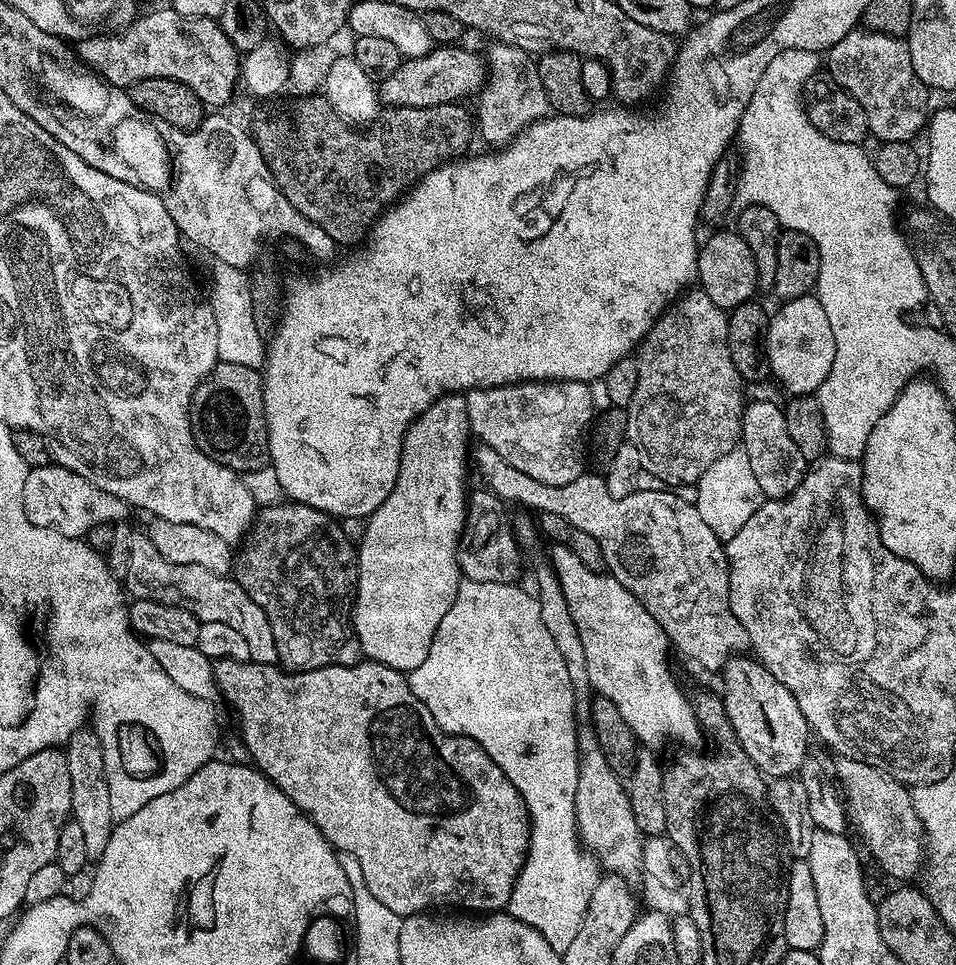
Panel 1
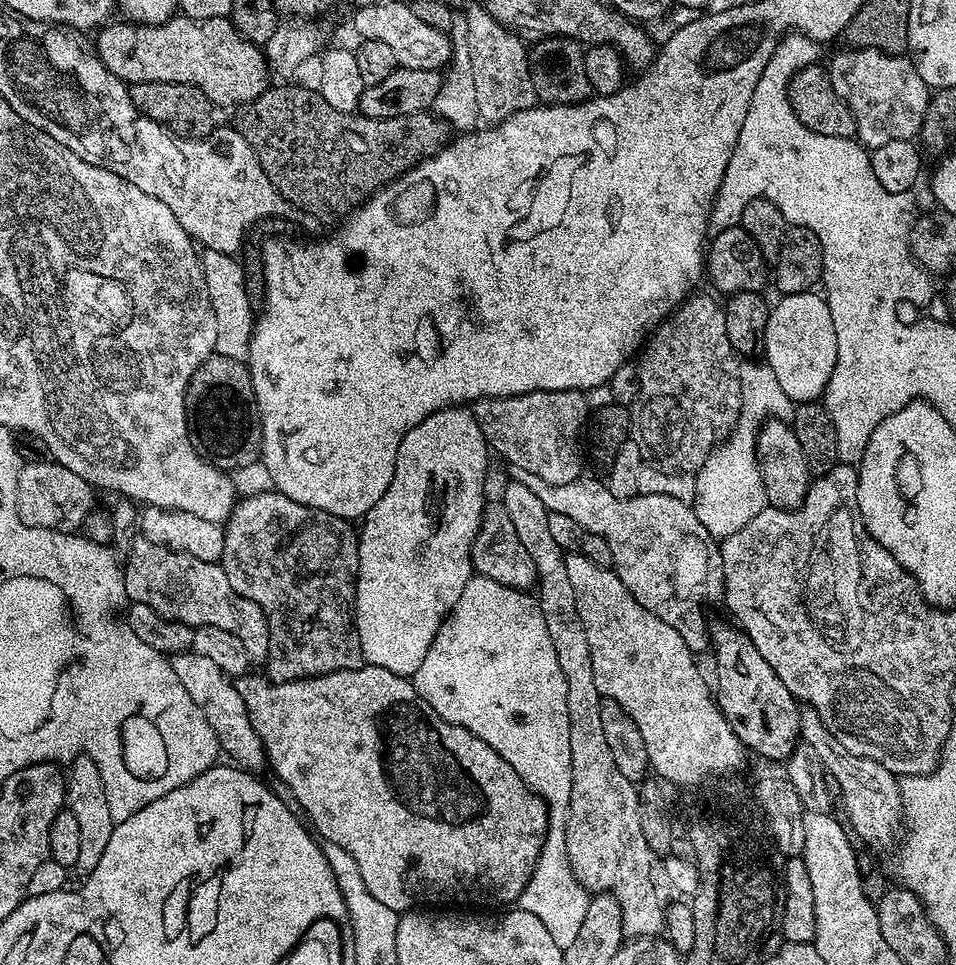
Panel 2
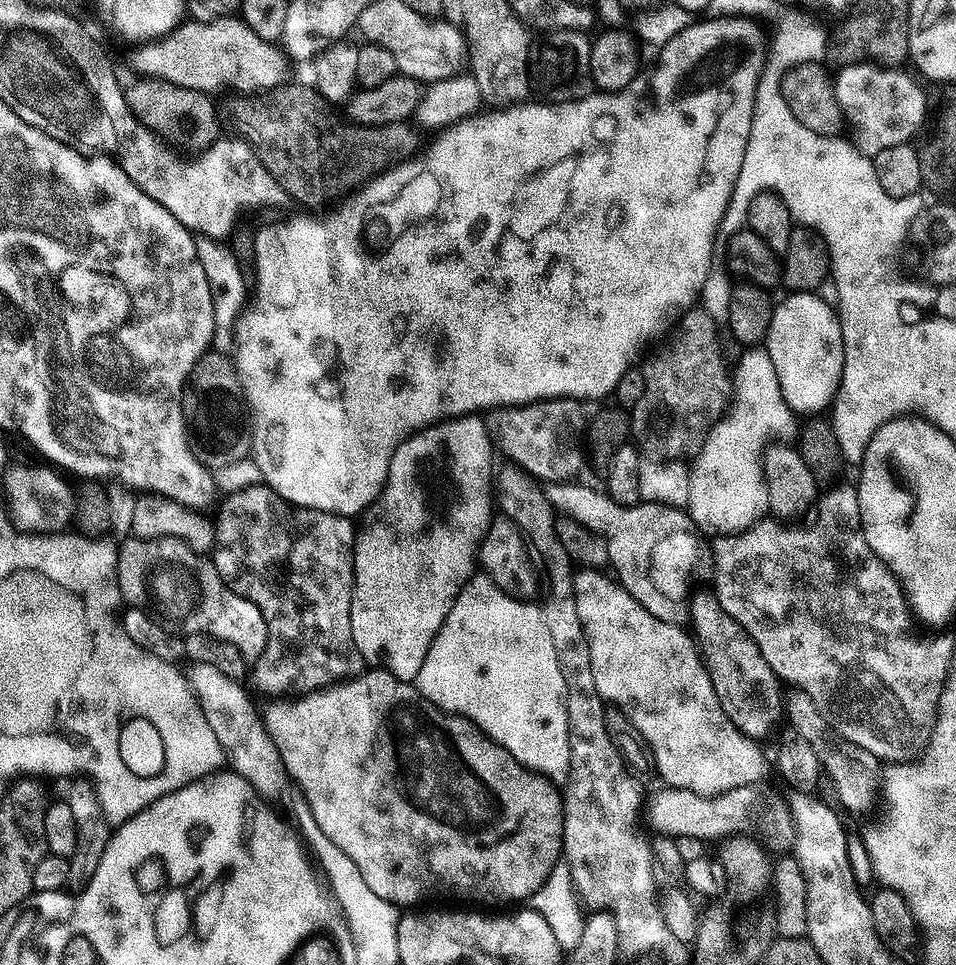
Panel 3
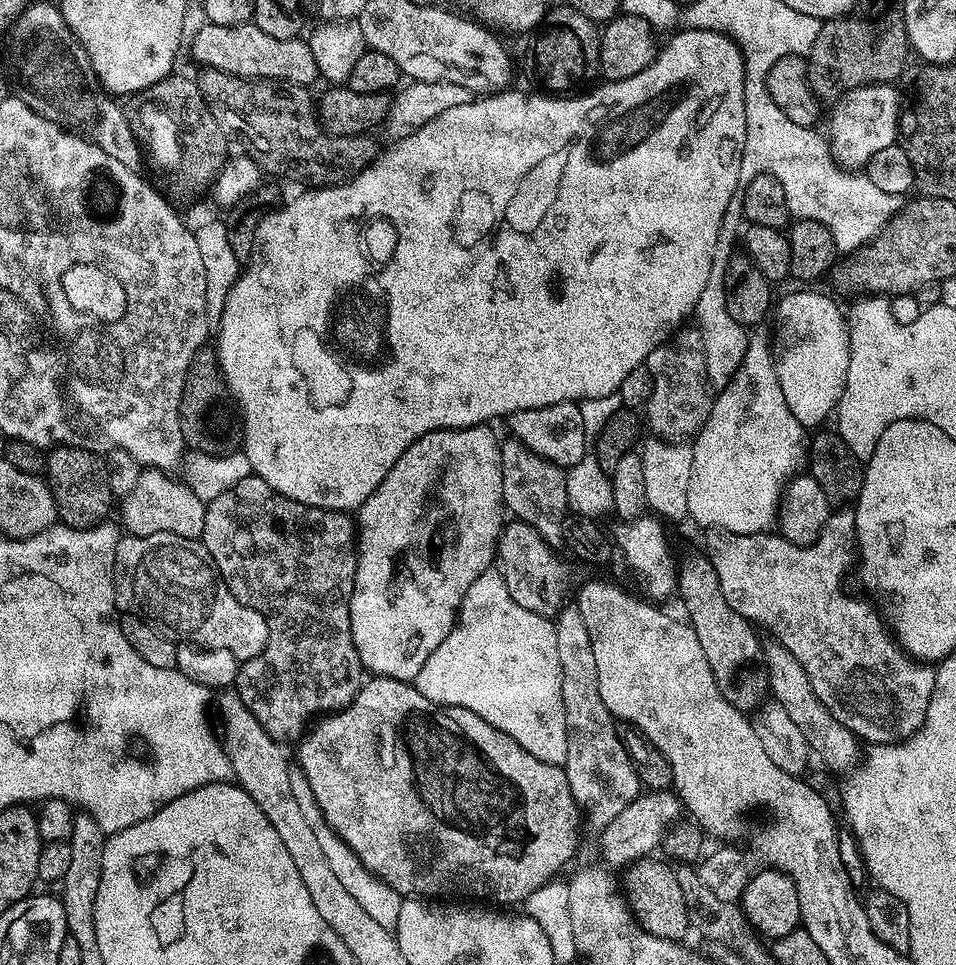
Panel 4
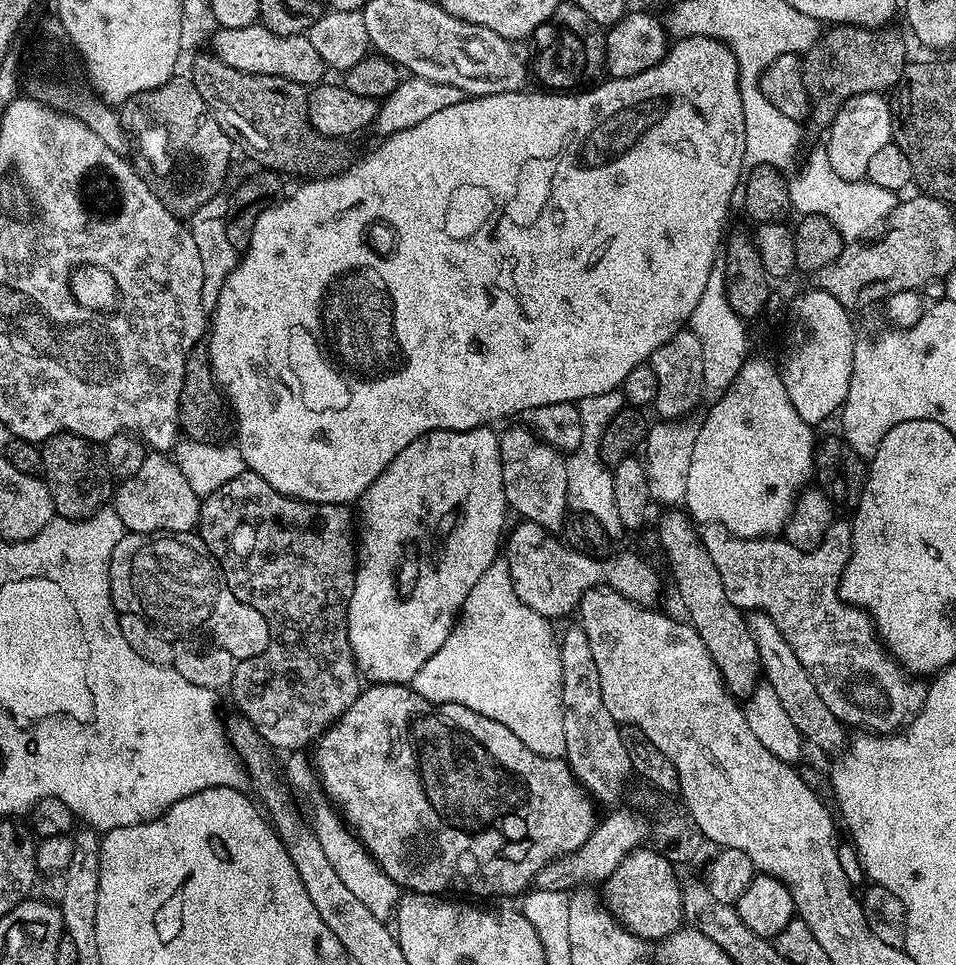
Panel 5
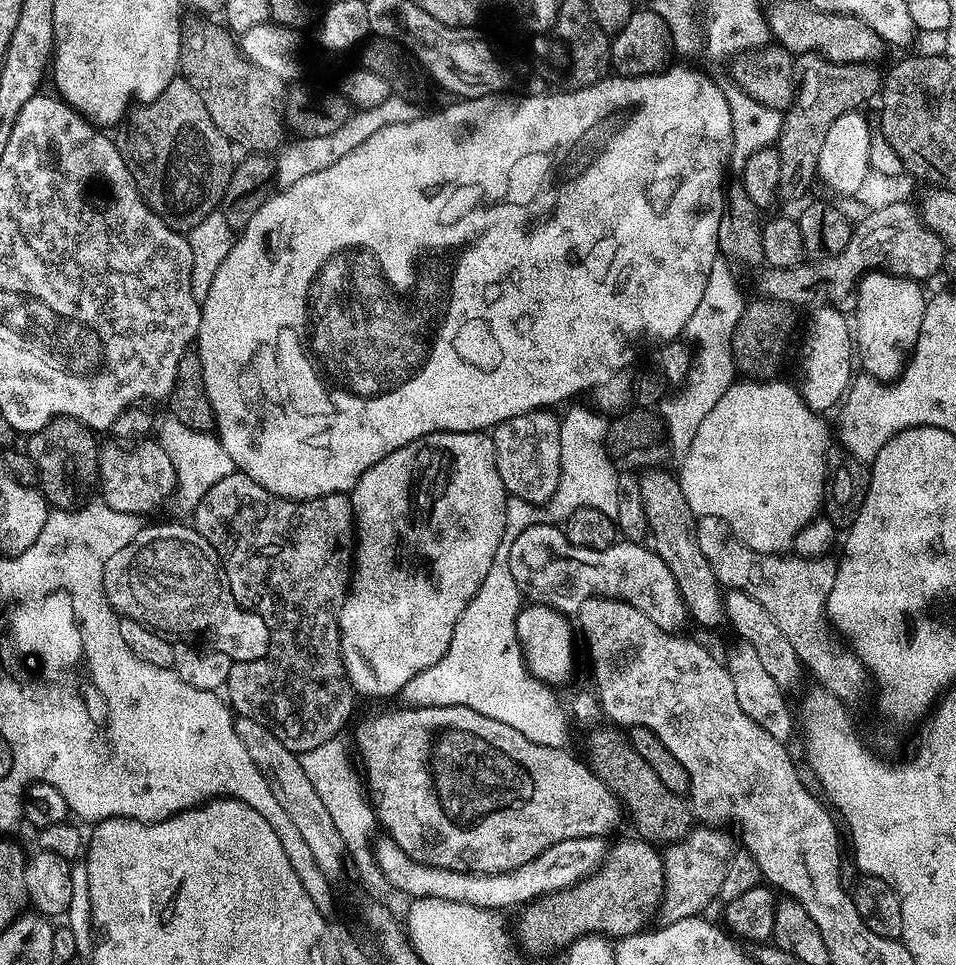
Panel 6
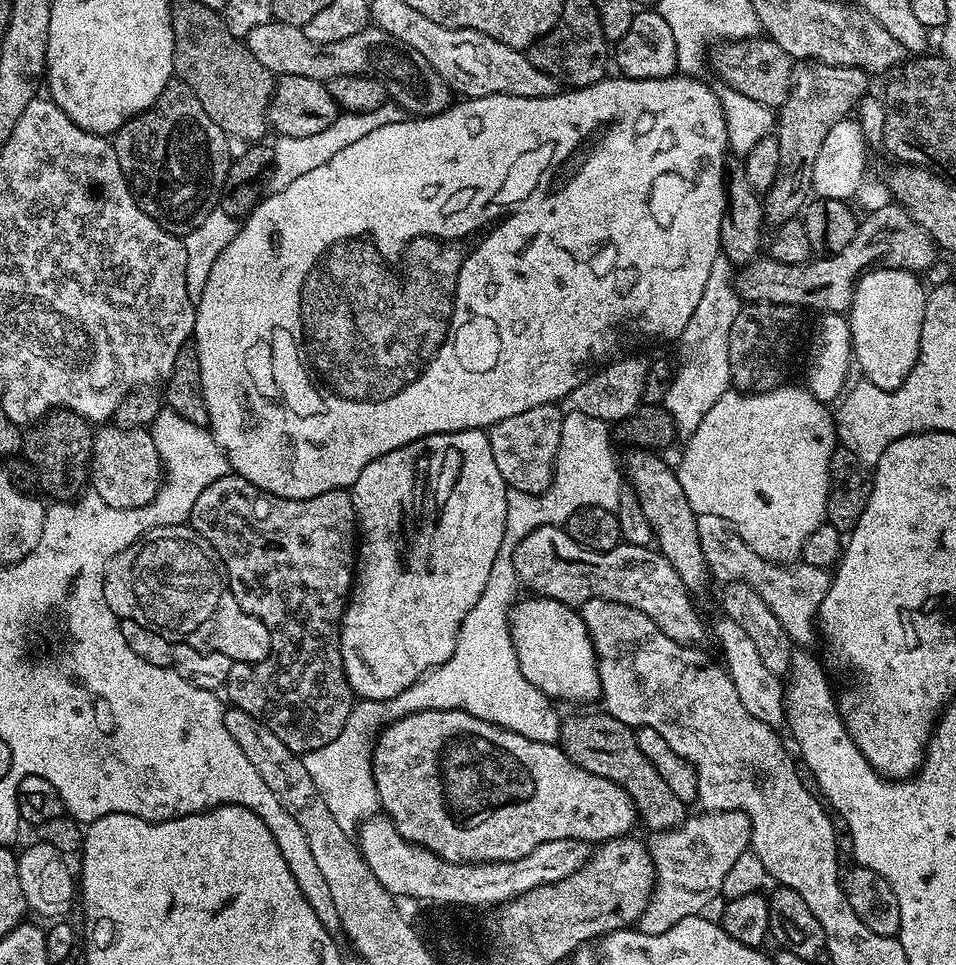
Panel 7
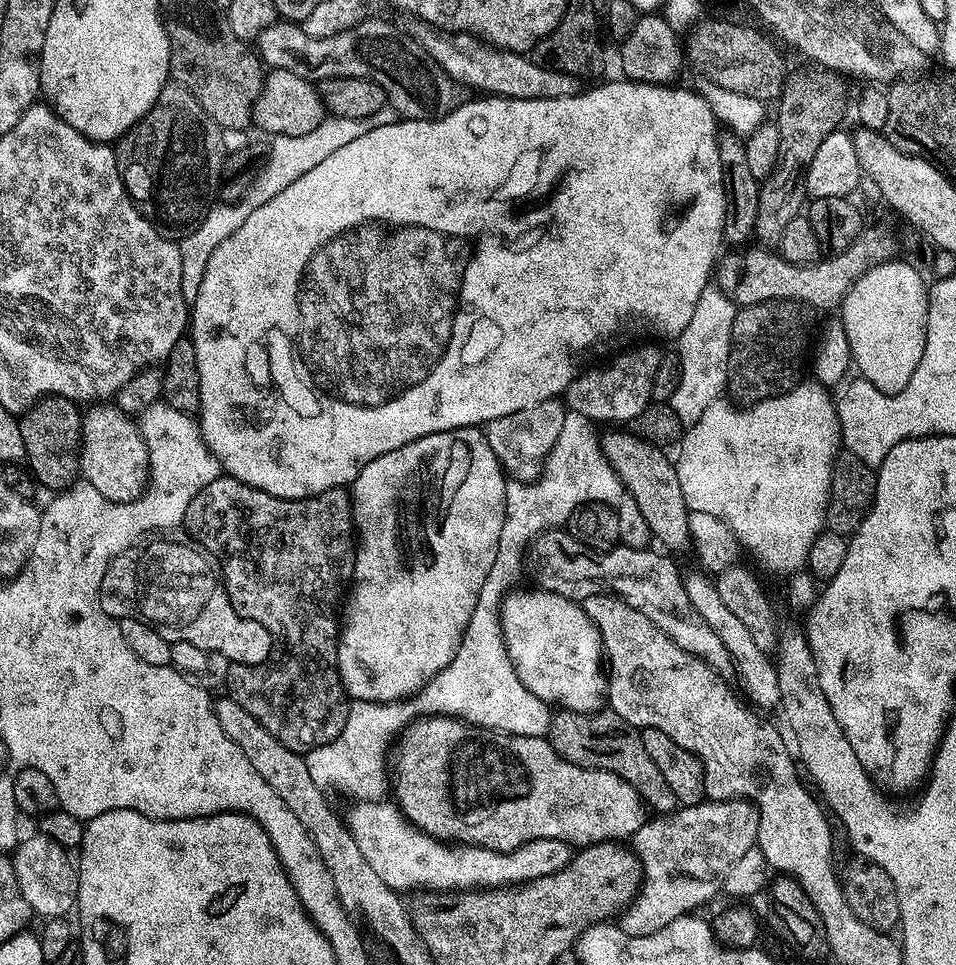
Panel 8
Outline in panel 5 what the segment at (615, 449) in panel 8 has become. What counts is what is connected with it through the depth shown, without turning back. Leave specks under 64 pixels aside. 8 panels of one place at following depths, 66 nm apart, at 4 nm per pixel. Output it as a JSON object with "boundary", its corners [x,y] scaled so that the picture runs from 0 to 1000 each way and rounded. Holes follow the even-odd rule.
{"boundary":[[[699,528],[685,544],[690,554],[690,568],[699,579],[699,589],[703,592],[703,601],[707,604],[707,613],[720,633],[719,646],[734,661],[743,682],[751,690],[757,712],[762,718],[771,723],[781,723],[790,716],[797,705],[797,693],[793,682],[793,669],[789,669],[789,661],[782,652],[779,635],[759,620],[759,611],[755,607],[755,598],[743,574],[738,574],[738,566],[732,560],[729,544],[715,528]]]}

